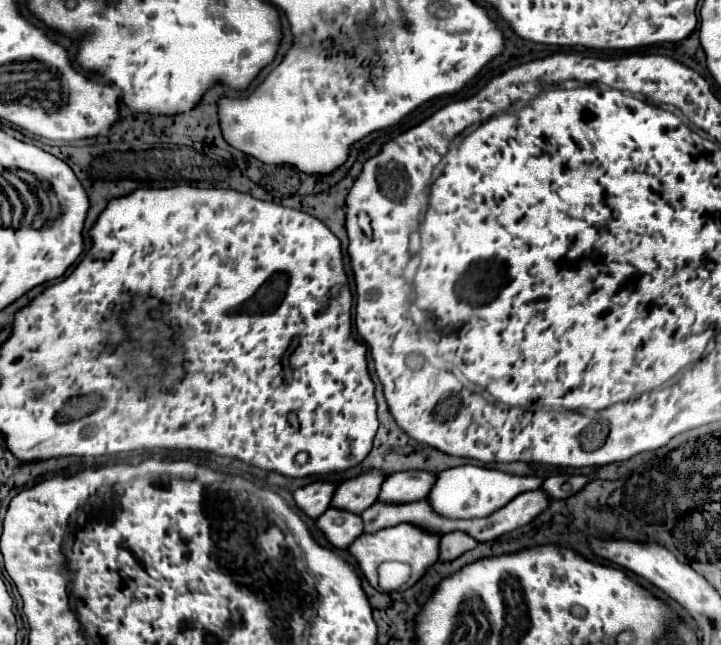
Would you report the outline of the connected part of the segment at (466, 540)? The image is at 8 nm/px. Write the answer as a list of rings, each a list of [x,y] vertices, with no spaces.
[[[457,531],[451,535],[445,535],[441,537],[441,543],[439,543],[439,561],[453,561],[465,551],[473,549],[475,545],[477,545],[475,539],[471,539],[469,535],[457,533]]]

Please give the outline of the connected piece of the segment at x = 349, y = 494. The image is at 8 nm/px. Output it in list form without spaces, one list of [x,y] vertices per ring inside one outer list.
[[[359,475],[341,483],[331,499],[331,507],[361,515],[367,507],[375,503],[383,479],[383,475]]]

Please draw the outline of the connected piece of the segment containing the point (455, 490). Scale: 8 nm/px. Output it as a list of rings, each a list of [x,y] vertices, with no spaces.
[[[463,465],[441,471],[435,475],[435,483],[427,495],[431,509],[447,519],[477,519],[487,517],[493,511],[507,505],[519,493],[533,491],[541,483],[539,477],[517,477],[495,469],[483,469],[477,465]]]

